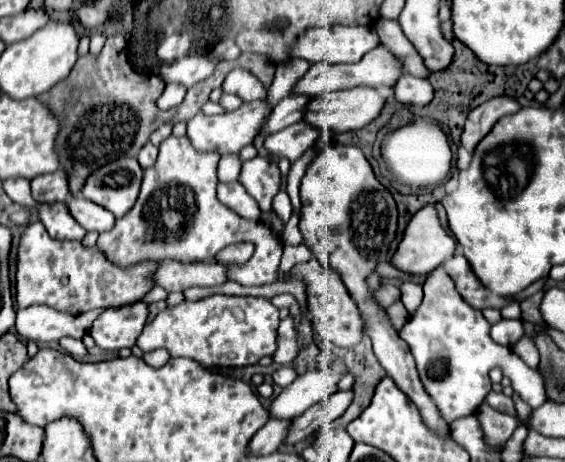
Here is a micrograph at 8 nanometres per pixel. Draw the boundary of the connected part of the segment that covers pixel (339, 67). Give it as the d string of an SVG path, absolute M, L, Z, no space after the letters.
M377 46L371 52L367 52L367 56L363 56L363 60L357 64L327 64L327 62L311 64L309 70L305 72L305 76L301 76L297 80L291 94L317 96L319 92L335 92L335 90L343 90L343 88L355 88L355 86L379 86L379 84L393 86L395 80L401 76L401 72L403 72L401 62L387 48Z

